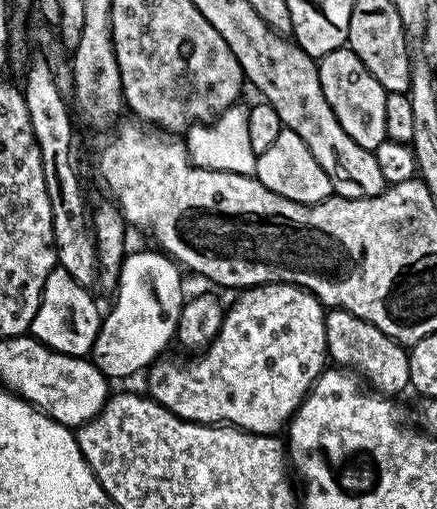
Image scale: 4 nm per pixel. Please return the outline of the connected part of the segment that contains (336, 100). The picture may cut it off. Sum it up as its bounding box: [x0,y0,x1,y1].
[318,46,387,153]

